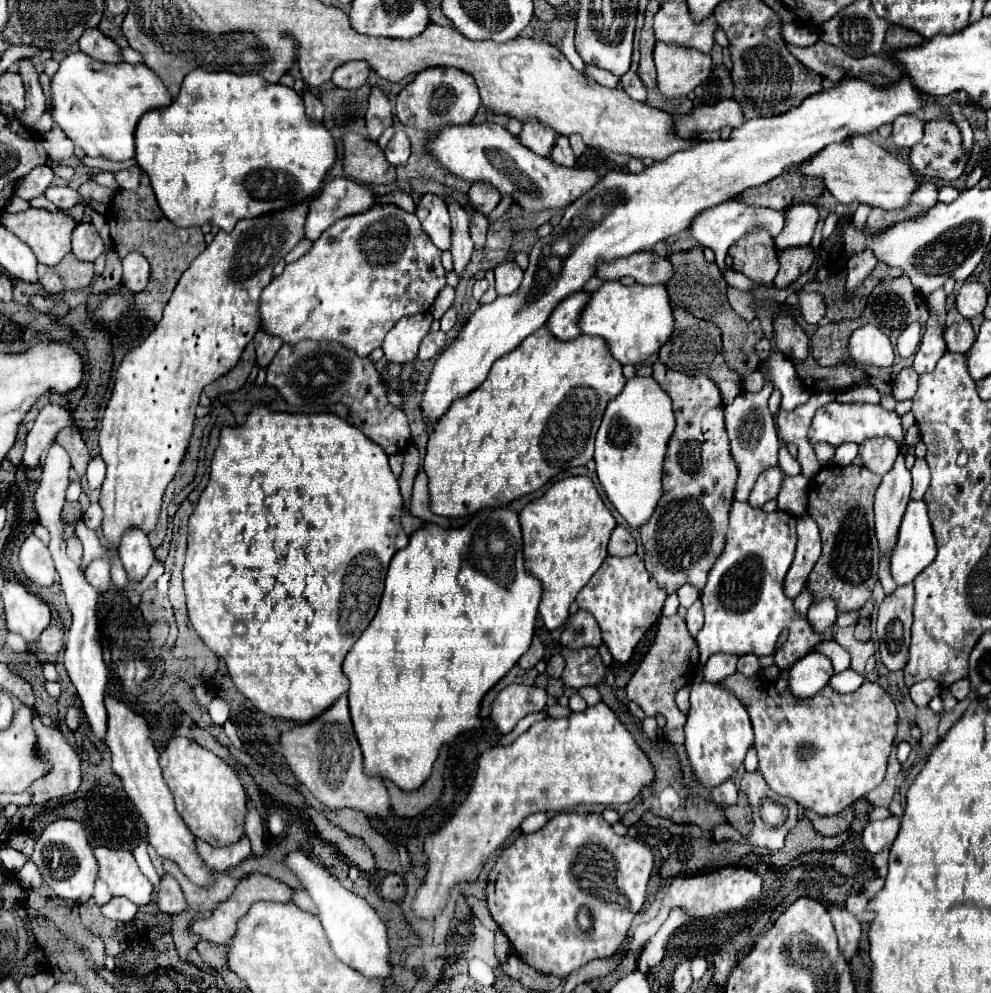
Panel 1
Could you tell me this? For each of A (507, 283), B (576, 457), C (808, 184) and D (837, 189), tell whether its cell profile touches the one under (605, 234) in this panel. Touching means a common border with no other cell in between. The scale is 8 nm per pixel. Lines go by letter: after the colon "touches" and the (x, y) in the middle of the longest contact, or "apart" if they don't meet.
A: touches (516, 289)
B: touches (488, 372)
C: touches (759, 184)
D: touches (824, 148)

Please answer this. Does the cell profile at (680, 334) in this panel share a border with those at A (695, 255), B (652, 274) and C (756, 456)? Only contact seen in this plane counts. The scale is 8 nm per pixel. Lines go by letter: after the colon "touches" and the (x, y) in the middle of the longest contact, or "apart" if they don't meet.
A: touches (705, 319)
B: apart
C: touches (734, 397)

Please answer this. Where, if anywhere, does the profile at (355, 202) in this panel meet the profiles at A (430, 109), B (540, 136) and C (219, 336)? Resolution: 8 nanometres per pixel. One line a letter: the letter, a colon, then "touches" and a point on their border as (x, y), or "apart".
A: apart
B: apart
C: touches (310, 203)

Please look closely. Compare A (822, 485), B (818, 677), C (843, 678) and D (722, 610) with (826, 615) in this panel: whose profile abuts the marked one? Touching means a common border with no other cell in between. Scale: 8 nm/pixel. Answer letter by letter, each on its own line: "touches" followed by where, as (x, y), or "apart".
A: touches (831, 599)
B: apart
C: apart
D: touches (814, 629)

